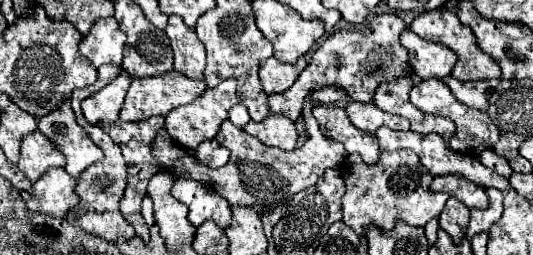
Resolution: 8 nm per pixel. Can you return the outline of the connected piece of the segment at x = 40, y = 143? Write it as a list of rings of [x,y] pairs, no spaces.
[[[39,129],[25,135],[21,141],[21,159],[17,163],[25,177],[37,181],[53,165],[65,165],[63,153],[59,153],[55,145],[51,145],[51,141],[47,141],[47,137],[39,133]]]

